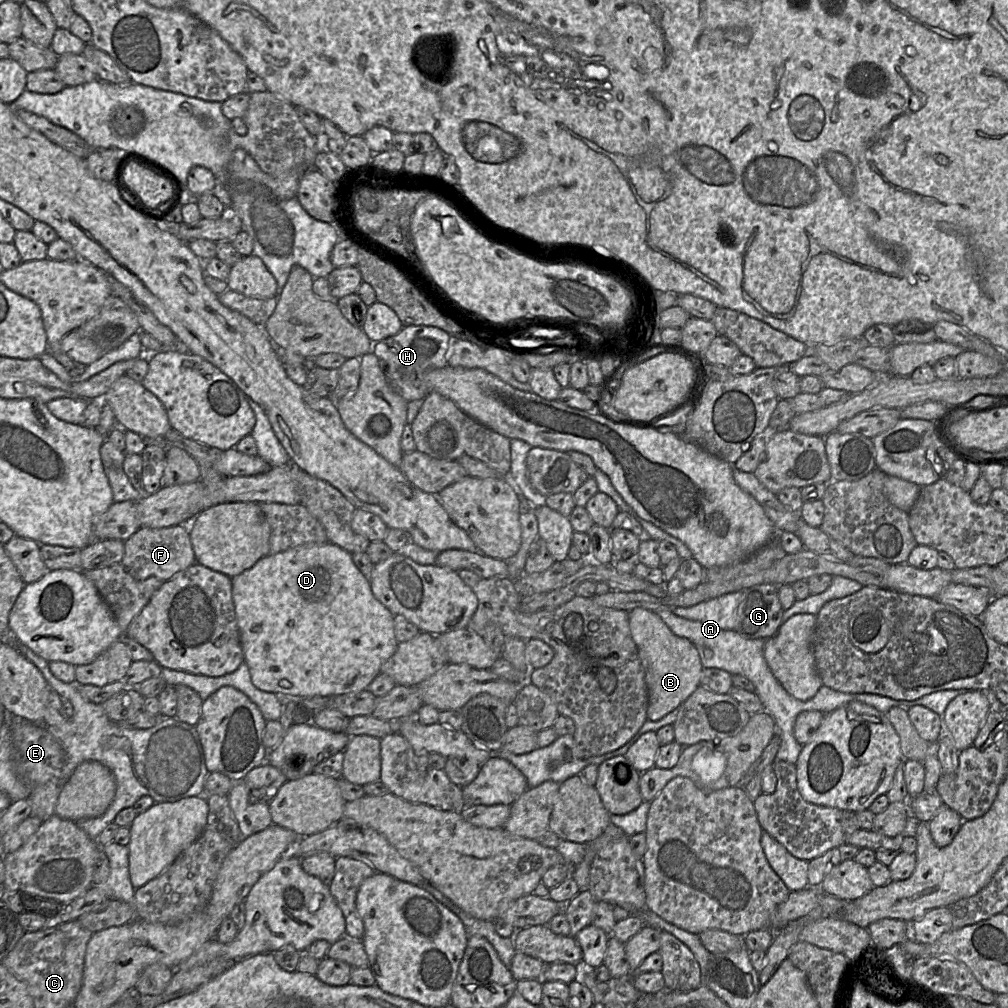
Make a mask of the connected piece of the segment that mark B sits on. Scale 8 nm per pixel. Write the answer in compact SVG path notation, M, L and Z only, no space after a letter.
M635 608L628 612L629 628L645 671L648 689L647 719L658 721L679 708L701 685L703 666L699 653L687 638L676 636L653 611Z

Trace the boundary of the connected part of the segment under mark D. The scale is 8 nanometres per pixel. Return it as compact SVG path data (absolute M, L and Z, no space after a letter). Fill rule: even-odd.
M329 541L322 544L305 544L260 558L254 566L232 578L232 597L244 652L244 661L249 667L252 683L263 691L303 697L335 696L363 691L380 673L383 663L397 649L398 641L394 633L394 614L373 595L369 580L354 564L351 553Z

